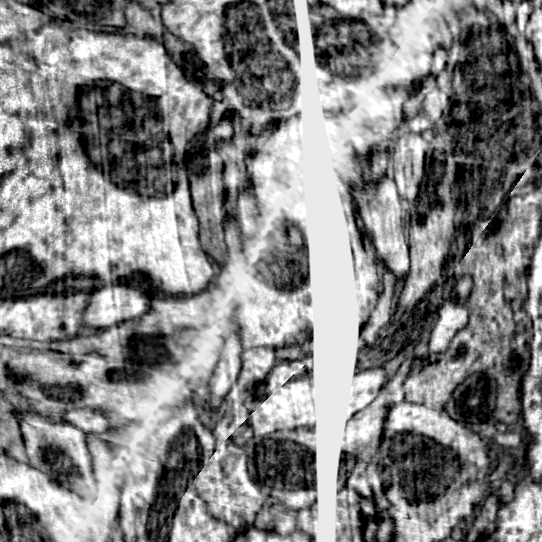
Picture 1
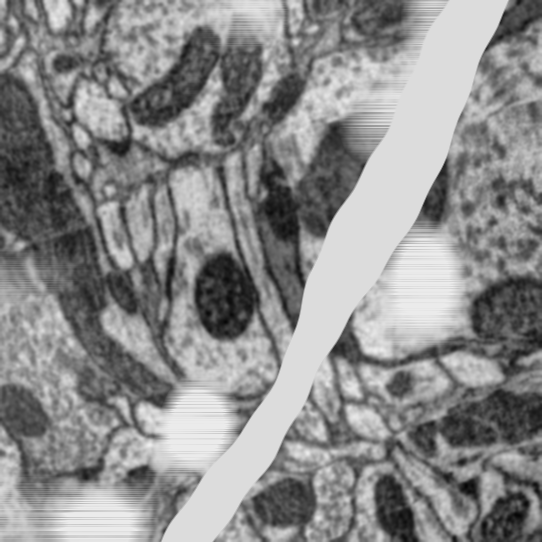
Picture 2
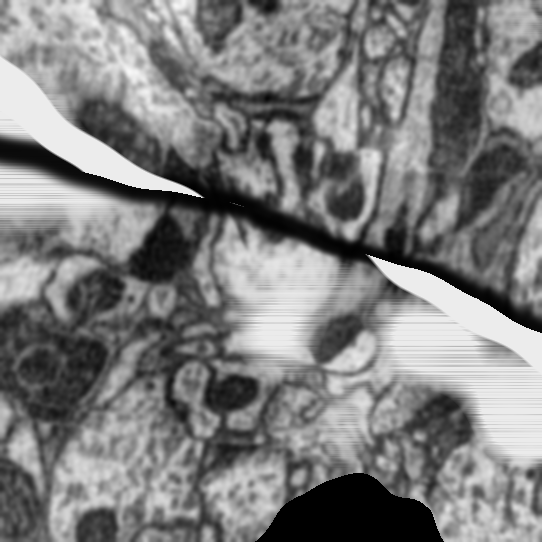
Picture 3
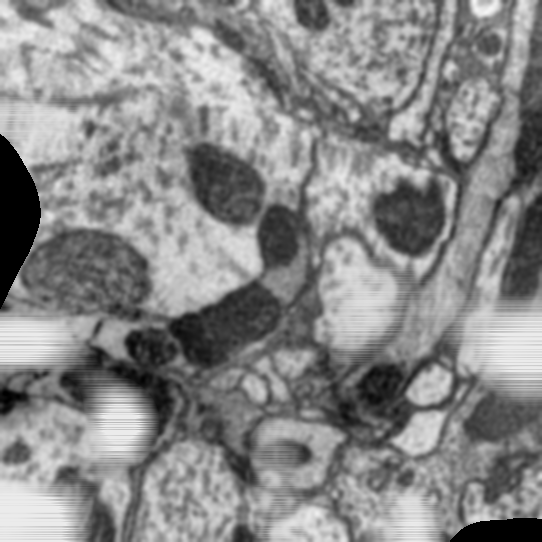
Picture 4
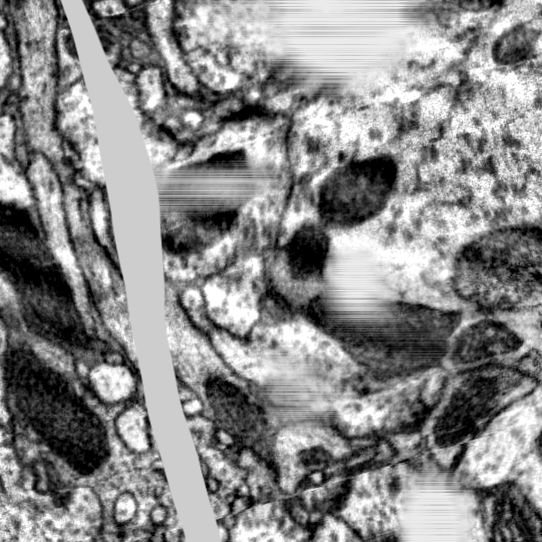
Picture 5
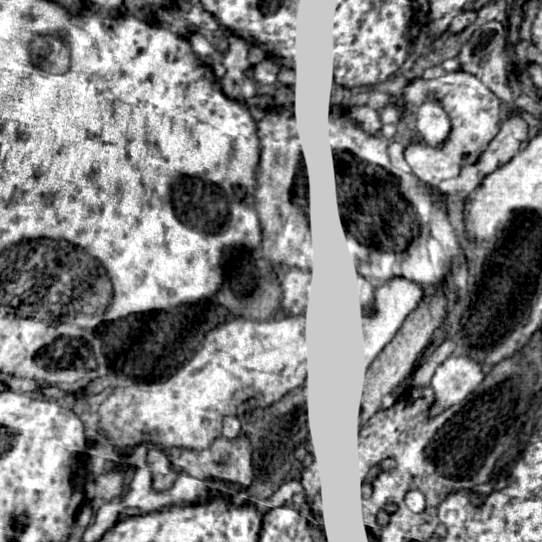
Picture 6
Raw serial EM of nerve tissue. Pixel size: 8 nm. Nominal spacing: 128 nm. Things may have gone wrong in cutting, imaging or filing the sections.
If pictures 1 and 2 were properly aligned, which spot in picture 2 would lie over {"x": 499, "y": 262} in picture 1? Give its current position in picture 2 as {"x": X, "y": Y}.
{"x": 15, "y": 314}

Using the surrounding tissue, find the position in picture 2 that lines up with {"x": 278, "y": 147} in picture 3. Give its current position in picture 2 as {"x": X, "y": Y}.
{"x": 191, "y": 187}

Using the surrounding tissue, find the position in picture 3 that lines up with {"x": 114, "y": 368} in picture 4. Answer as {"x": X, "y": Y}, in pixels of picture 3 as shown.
{"x": 31, "y": 333}

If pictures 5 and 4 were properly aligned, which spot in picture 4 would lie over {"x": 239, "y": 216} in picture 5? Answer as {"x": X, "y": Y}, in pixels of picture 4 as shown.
{"x": 360, "y": 221}

